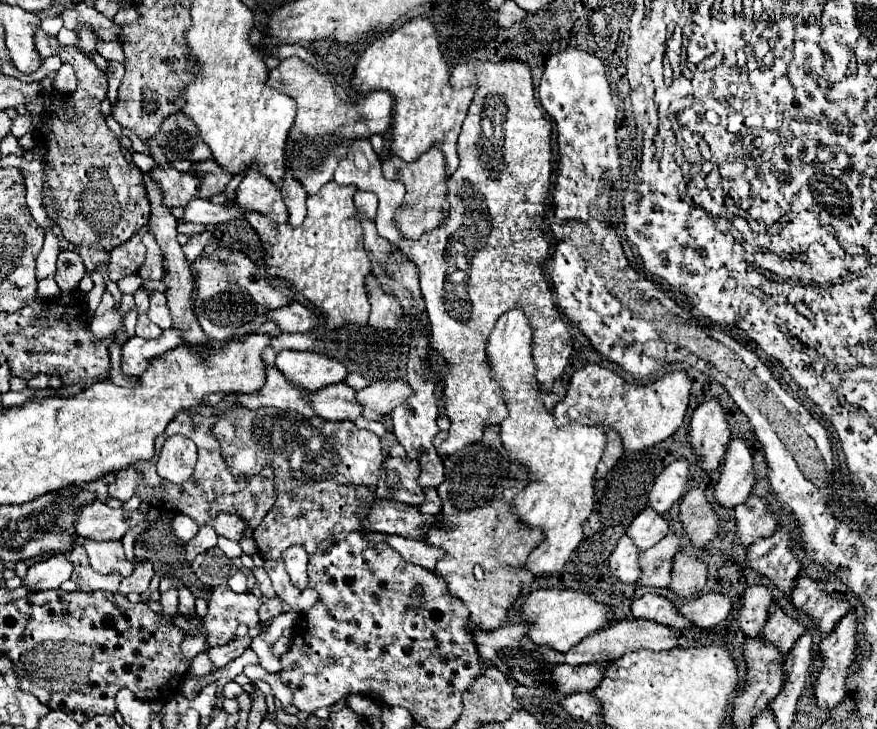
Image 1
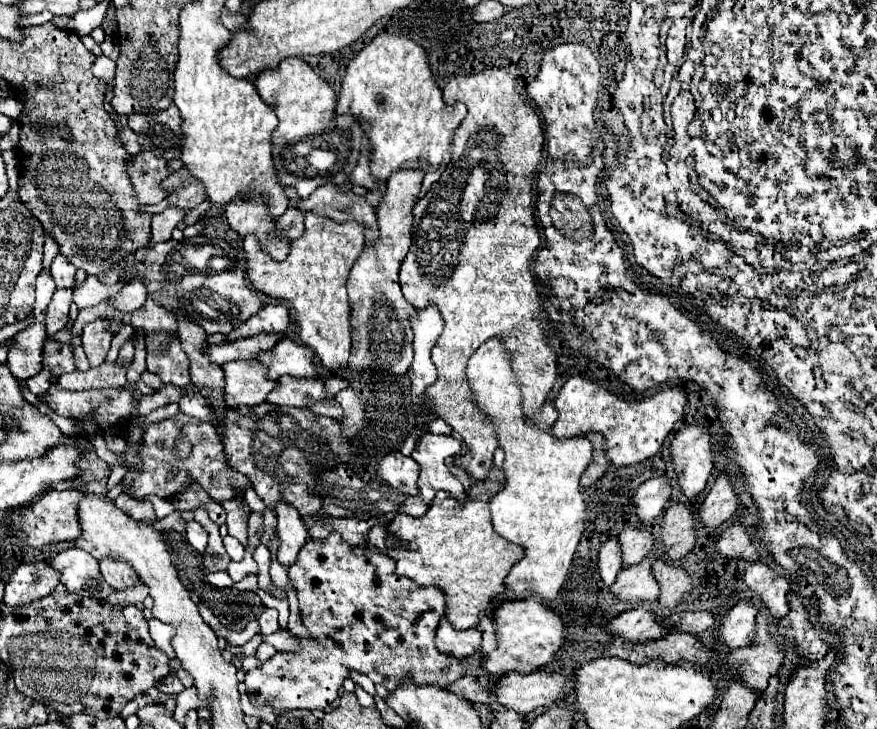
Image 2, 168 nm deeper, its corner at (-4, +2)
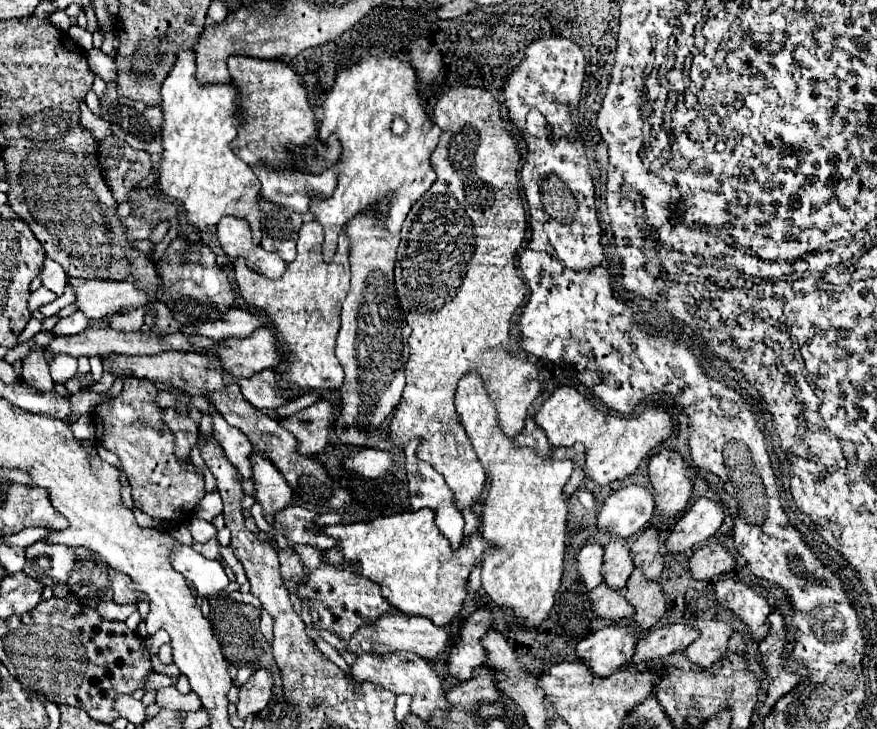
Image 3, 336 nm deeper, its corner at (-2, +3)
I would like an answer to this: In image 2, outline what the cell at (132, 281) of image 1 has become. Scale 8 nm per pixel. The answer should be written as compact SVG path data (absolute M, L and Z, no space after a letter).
M87 277L87 281L75 291L73 295L73 303L79 307L79 309L85 309L85 307L95 307L99 305L103 299L107 297L113 297L115 291L123 289L123 285L103 285L99 283L97 277Z

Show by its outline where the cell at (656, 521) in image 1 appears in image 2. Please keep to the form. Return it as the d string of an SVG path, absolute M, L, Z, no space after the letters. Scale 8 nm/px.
M625 527L619 533L619 545L623 567L631 567L641 563L641 559L645 559L651 553L653 537L643 527Z

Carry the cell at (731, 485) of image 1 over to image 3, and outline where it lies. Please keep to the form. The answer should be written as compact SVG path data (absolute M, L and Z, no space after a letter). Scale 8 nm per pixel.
M699 498L689 512L685 512L673 532L669 534L665 546L669 552L683 552L695 544L711 538L725 520L725 508L721 502L711 498Z

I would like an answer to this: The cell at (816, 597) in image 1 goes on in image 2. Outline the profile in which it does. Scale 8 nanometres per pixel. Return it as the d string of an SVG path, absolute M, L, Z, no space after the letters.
M793 591L789 593L789 613L779 621L777 633L785 639L791 639L797 647L797 653L809 663L815 663L827 655L827 643L821 641L821 633L809 623L807 607L803 605L803 599Z

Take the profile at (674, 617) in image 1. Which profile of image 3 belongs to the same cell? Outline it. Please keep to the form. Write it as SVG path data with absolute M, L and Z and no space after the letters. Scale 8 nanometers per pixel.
M611 624L583 638L577 644L577 656L591 666L595 676L605 678L633 658L637 640L631 626Z

